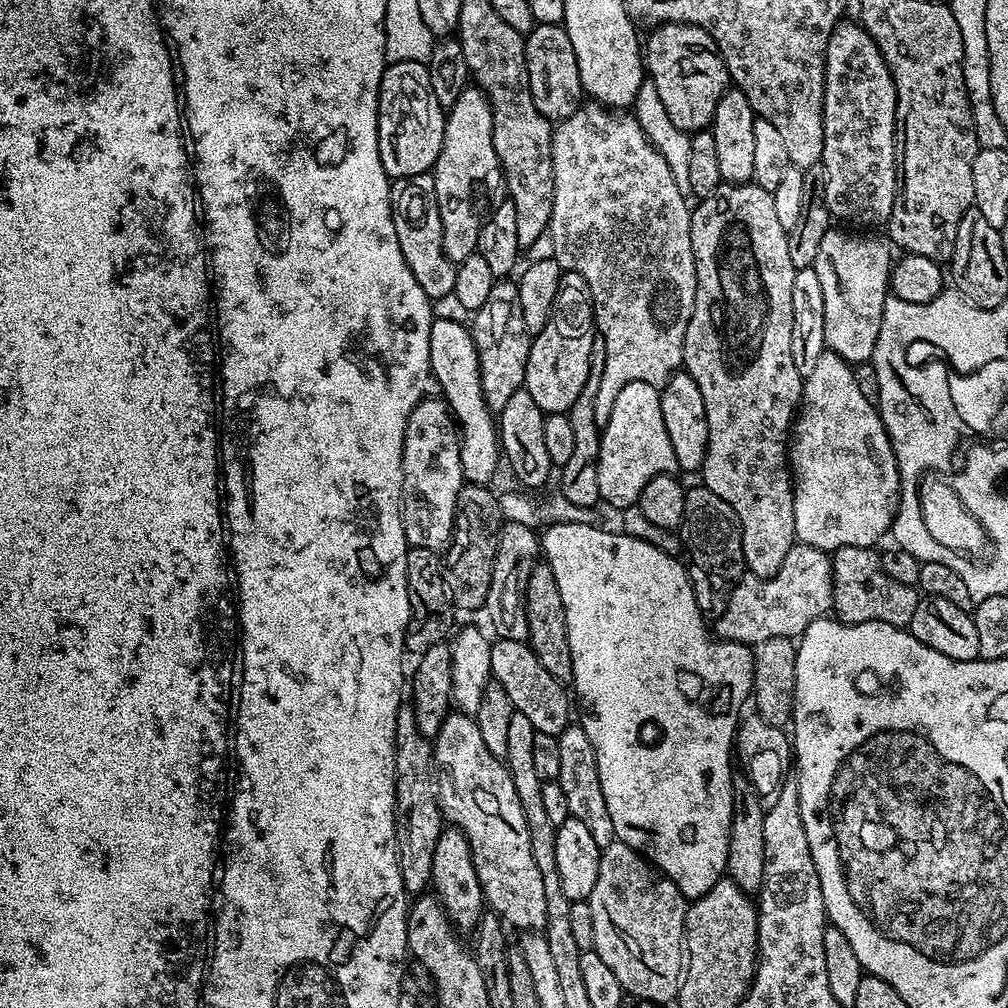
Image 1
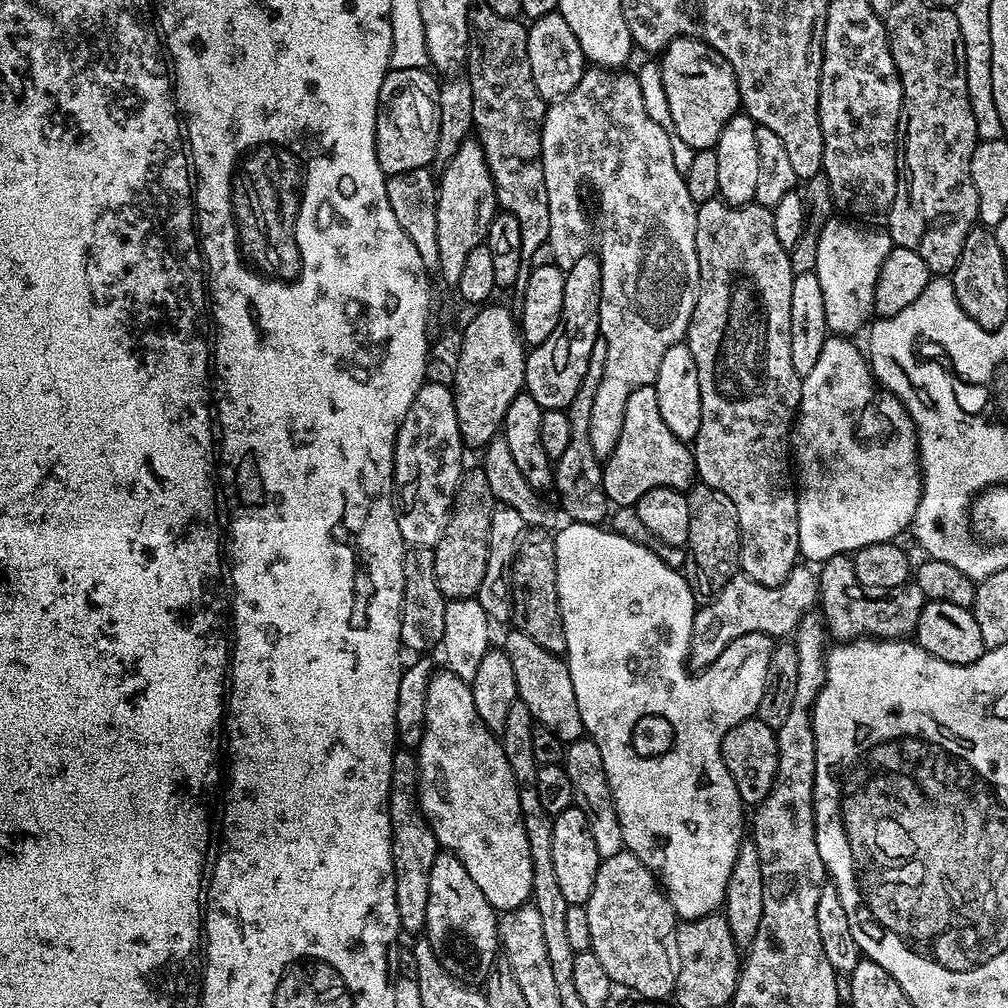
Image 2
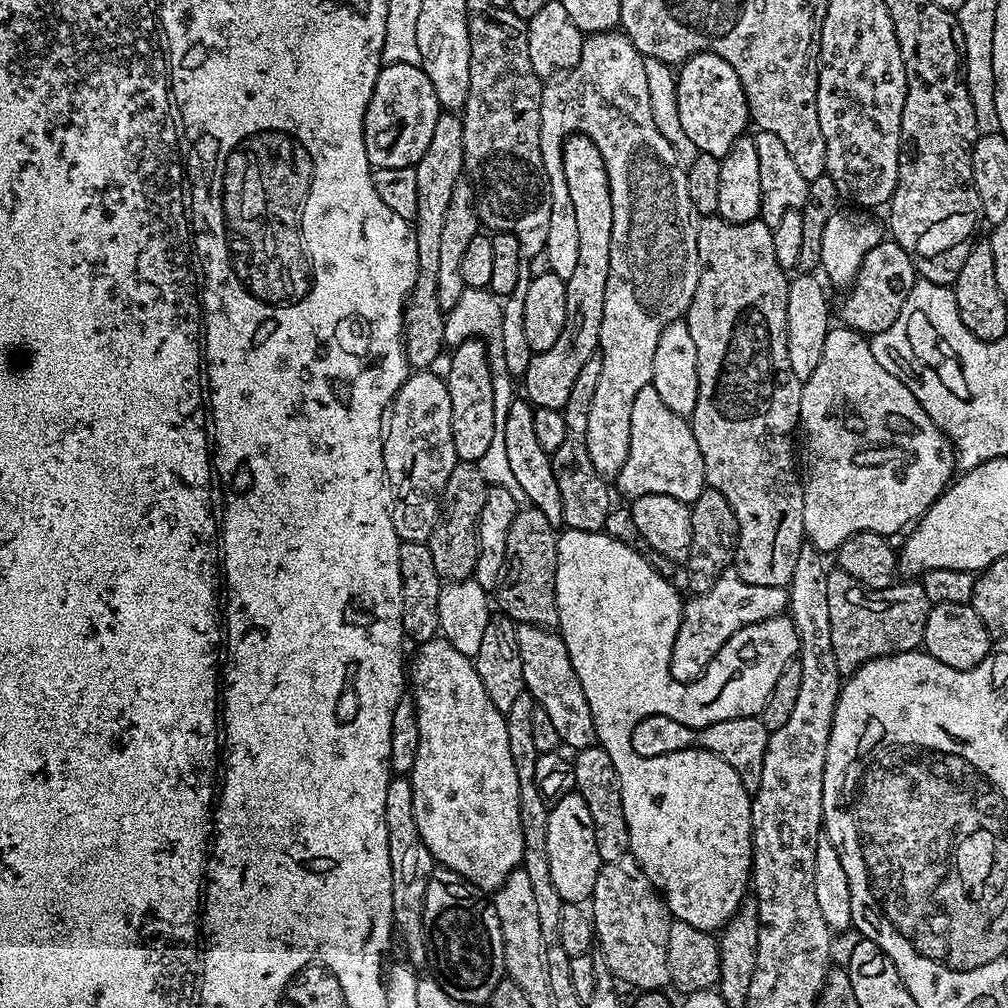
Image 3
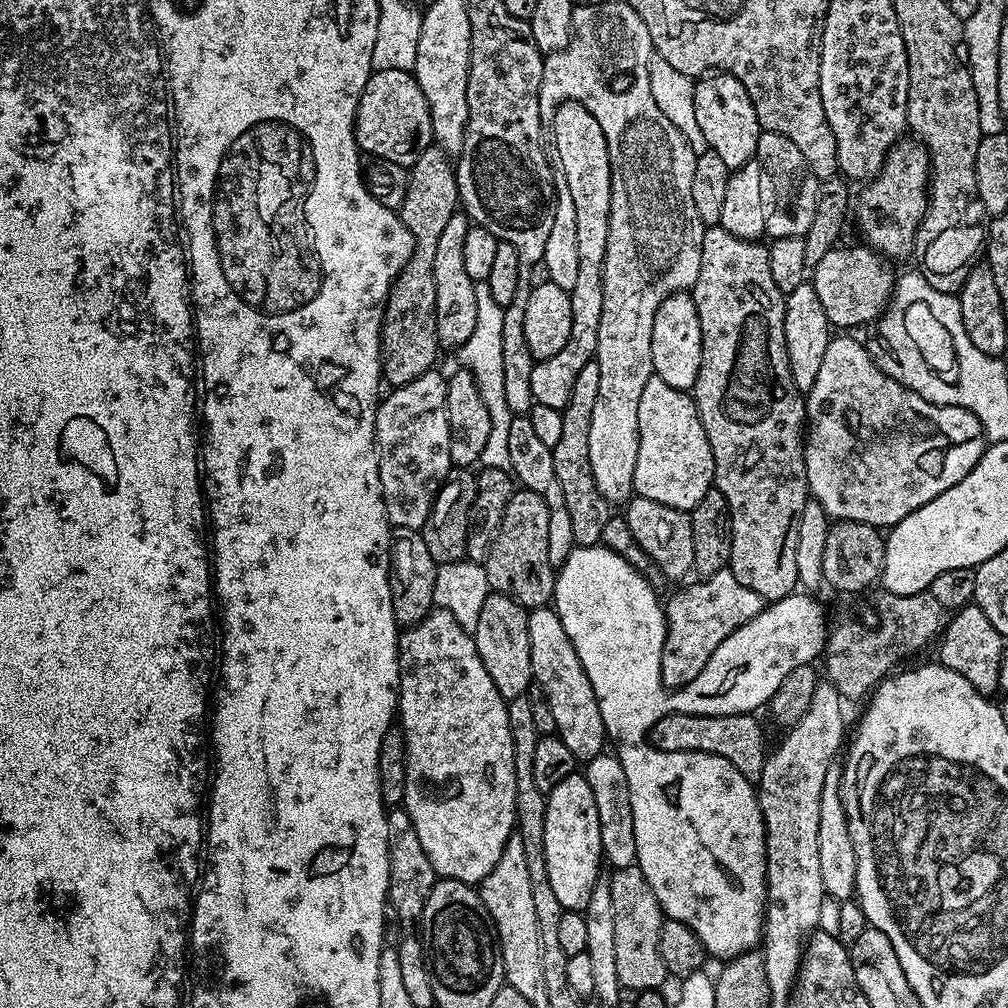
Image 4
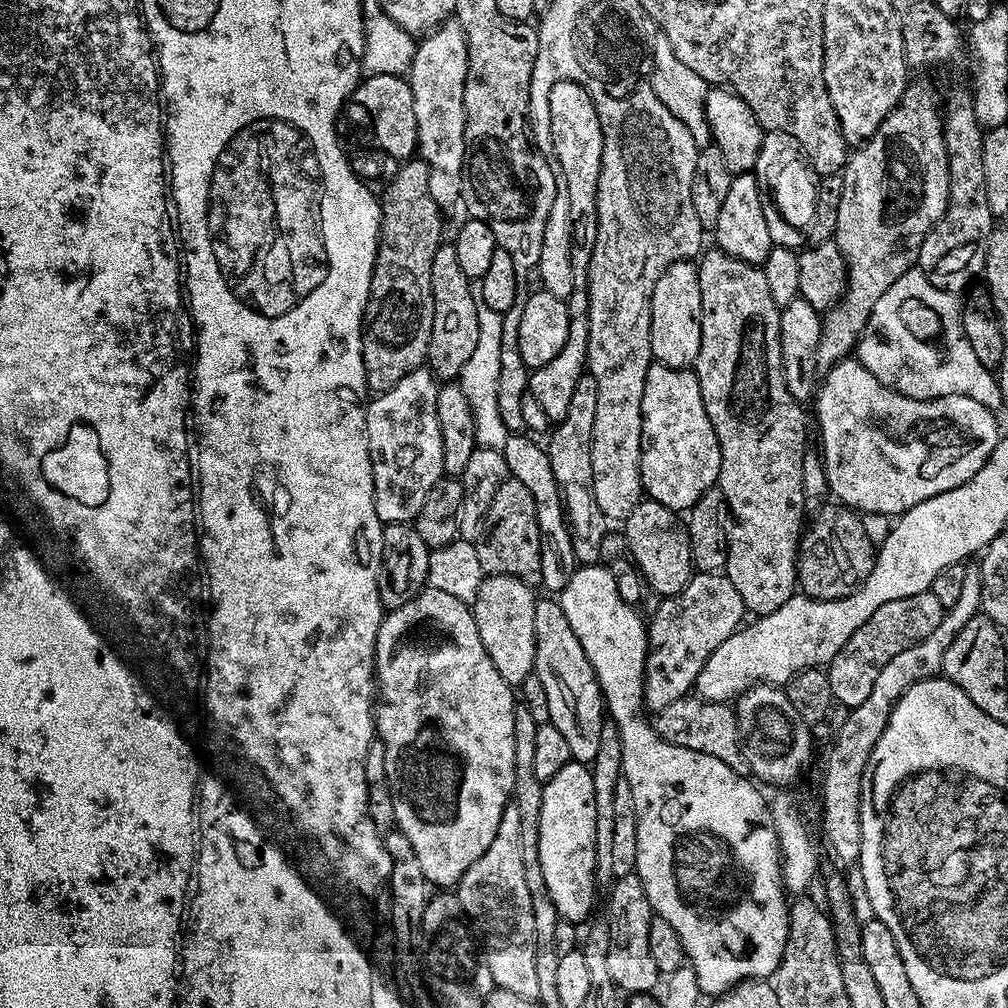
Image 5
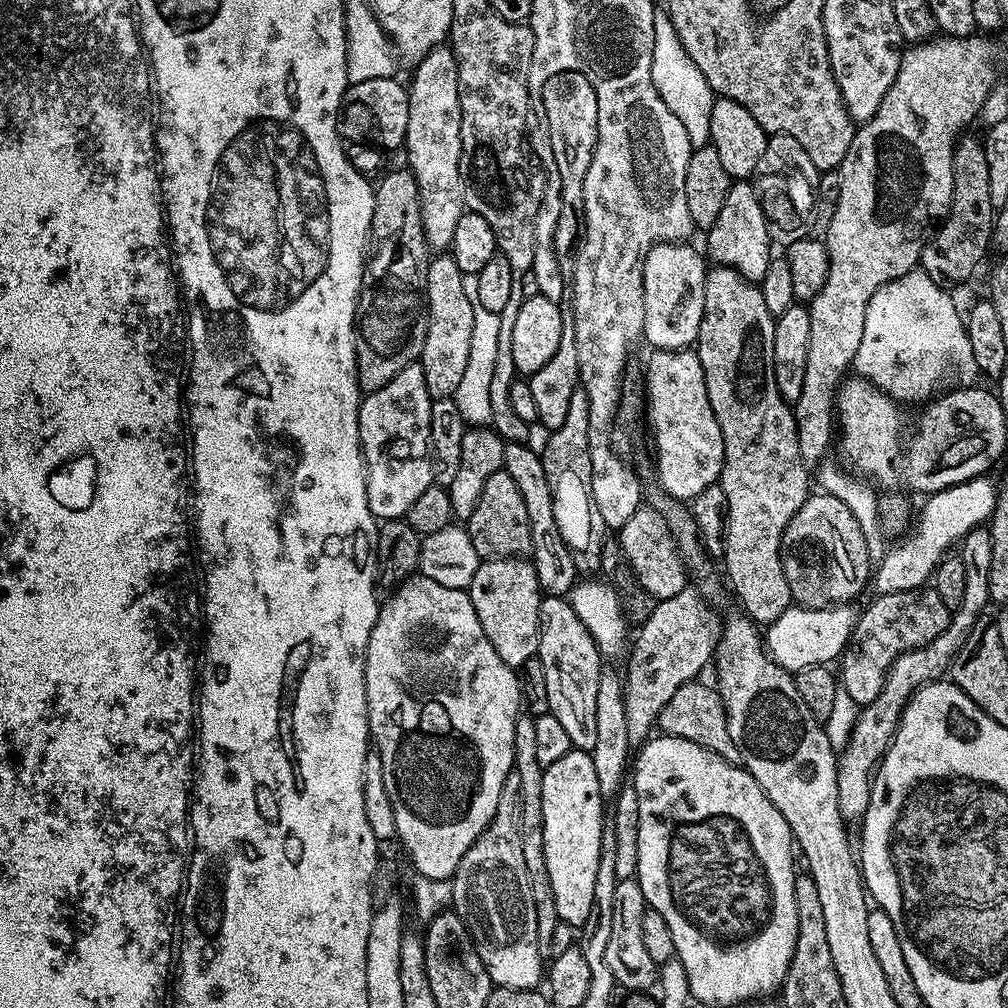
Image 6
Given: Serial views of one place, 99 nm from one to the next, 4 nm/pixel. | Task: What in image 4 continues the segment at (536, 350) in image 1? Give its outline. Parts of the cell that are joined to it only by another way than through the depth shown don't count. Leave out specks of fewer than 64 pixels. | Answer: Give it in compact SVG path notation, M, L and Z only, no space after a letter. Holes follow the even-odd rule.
M566 100L563 104L556 105L556 114L552 119L552 130L550 133L551 143L555 144L558 150L558 162L560 163L560 169L562 174L566 174L566 186L570 186L570 199L574 201L574 215L575 215L575 229L576 237L578 238L578 282L574 282L570 293L570 314L572 315L572 321L570 322L570 338L566 342L566 346L562 346L562 350L558 350L556 356L551 356L545 360L533 363L532 373L530 374L530 390L532 391L532 398L535 403L542 406L554 406L558 409L564 409L570 402L570 390L574 386L574 378L578 378L578 373L582 370L582 366L593 363L596 347L598 346L598 328L602 321L605 320L605 316L602 310L602 284L604 278L604 259L606 259L606 238L610 235L610 198L612 197L612 171L610 170L610 150L606 146L606 134L602 134L602 126L598 126L598 120L594 118L586 106L582 106L579 100Z

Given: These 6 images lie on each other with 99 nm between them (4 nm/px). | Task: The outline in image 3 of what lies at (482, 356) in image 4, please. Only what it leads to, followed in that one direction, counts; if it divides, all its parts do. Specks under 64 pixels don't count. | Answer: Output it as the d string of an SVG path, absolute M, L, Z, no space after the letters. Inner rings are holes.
M464 288L462 296L458 298L455 306L445 313L444 332L445 335L452 336L452 334L458 333L459 330L470 330L471 335L484 341L491 368L491 381L494 391L494 426L496 427L497 436L494 442L490 442L490 447L482 458L475 461L475 463L489 487L494 485L502 486L504 490L508 490L513 495L516 503L522 504L527 501L528 493L521 489L515 480L514 473L511 472L510 461L506 458L506 444L503 437L506 428L507 411L510 410L512 401L516 399L516 392L514 392L515 381L506 367L505 343L502 342L506 321L504 321L499 303L501 304L501 301L489 289Z

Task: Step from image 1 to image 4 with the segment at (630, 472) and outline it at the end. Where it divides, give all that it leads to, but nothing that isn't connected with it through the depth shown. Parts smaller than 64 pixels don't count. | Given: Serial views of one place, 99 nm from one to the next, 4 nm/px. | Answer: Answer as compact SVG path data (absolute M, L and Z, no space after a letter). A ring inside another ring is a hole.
M655 375L646 382L638 406L640 445L638 458L634 462L632 490L635 495L654 498L654 502L662 502L671 508L691 510L714 484L714 458L706 430L702 426L700 415L691 407L671 416L670 413L655 408L650 402L676 400L681 399L681 396L677 388L666 386L666 382Z

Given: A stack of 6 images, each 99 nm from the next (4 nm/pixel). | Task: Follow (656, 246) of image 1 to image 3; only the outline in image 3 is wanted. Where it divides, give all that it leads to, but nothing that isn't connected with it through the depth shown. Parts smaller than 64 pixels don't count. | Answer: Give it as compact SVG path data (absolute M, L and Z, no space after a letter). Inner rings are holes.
M623 31L593 32L585 35L582 46L582 58L572 67L571 72L555 82L544 84L542 94L542 110L539 120L539 149L542 151L543 170L547 174L548 188L551 194L550 234L546 234L544 251L550 256L551 272L558 274L566 281L570 274L574 274L574 266L578 266L578 226L574 223L574 206L570 206L570 190L567 189L565 167L562 166L564 154L564 141L573 134L588 136L604 159L604 165L610 178L612 191L612 205L614 206L614 230L612 231L612 248L610 250L610 274L606 282L606 302L604 303L604 317L600 331L600 347L598 354L602 358L602 378L598 382L598 390L594 390L594 402L590 402L590 426L586 426L586 450L590 450L590 462L594 462L594 470L605 480L615 481L617 474L626 462L626 454L630 454L630 410L634 410L634 398L638 398L638 390L642 386L651 384L652 371L654 370L654 350L658 350L658 338L662 338L662 330L670 322L681 319L687 313L690 302L694 298L694 290L698 286L700 277L700 263L698 262L698 230L702 219L700 213L694 210L690 202L690 190L686 190L686 168L678 158L674 146L666 138L662 138L662 130L658 130L658 122L654 122L654 114L650 110L650 86L646 86L645 57L640 55L628 36ZM557 83L557 84L556 84ZM632 120L636 123L636 136L632 133ZM648 172L648 180L640 180Z

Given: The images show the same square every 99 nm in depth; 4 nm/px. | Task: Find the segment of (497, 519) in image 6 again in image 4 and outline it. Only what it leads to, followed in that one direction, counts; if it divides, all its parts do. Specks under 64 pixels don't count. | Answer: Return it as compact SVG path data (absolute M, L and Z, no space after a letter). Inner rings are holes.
M521 487L513 491L510 502L502 514L502 522L496 527L488 556L484 559L484 573L489 589L501 596L508 596L525 610L545 607L556 591L556 572L546 551L550 538L550 510L544 497Z

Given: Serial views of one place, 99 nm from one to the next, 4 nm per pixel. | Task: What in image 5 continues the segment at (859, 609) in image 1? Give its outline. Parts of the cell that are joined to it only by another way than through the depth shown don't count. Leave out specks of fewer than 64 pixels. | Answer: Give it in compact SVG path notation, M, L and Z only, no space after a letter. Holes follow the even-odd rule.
M931 590L922 594L910 594L910 598L898 598L894 602L886 602L886 606L878 606L878 610L874 610L870 622L866 622L866 626L854 630L854 634L850 634L846 646L842 646L842 650L838 650L838 654L832 659L831 664L827 665L826 671L833 701L837 705L845 704L845 709L848 710L858 707L870 695L870 689L874 687L874 678L878 678L882 666L886 666L886 662L890 662L890 658L894 658L894 654L898 654L902 650L913 650L923 640L930 638L930 634L934 634L934 630L938 630L938 622L942 622L945 611L942 602L938 602L938 598L934 598Z

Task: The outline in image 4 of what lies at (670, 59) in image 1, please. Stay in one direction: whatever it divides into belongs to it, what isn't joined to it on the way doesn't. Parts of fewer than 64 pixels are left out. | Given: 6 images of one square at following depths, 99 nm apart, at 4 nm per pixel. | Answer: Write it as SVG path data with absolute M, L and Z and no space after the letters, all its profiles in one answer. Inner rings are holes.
M708 74L703 78L697 79L695 86L694 114L698 117L698 127L702 130L702 138L705 145L711 151L716 152L718 158L722 158L722 162L726 162L726 166L730 170L737 169L738 162L749 163L753 159L750 155L750 150L756 150L754 138L760 137L762 129L758 122L758 114L754 114L754 102L750 102L742 82L738 82L738 78L727 74Z

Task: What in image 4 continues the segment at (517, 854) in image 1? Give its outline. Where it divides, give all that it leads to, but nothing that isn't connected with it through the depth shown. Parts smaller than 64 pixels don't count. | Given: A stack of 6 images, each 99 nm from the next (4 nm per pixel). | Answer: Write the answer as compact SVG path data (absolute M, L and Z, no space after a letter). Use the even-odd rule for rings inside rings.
M433 610L424 617L423 620L405 627L398 636L398 659L400 662L400 687L398 689L398 724L404 727L402 739L404 745L404 799L402 808L408 813L412 820L413 828L417 832L418 840L421 843L422 850L425 851L426 858L432 863L432 868L435 870L437 877L445 880L460 880L463 884L473 886L479 885L480 881L486 878L486 874L490 874L494 870L494 866L498 862L498 858L502 858L502 850L506 846L506 842L514 835L516 826L516 771L514 770L514 762L516 761L516 747L512 745L512 735L510 734L510 726L508 725L508 706L500 691L494 686L494 682L490 678L490 674L486 674L486 666L482 666L482 658L476 649L476 641L471 635L464 633L465 625L457 620L451 612L447 610Z

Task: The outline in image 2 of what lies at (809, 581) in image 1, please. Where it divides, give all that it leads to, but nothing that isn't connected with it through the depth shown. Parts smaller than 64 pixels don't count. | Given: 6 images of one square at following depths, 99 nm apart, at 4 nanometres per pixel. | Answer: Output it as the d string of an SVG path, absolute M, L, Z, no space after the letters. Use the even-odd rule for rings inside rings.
M803 566L792 569L791 574L779 586L762 586L749 576L737 574L707 604L697 607L690 630L690 650L687 667L711 669L722 650L746 634L766 634L773 638L788 638L795 633L798 622L817 607L820 586L818 576Z

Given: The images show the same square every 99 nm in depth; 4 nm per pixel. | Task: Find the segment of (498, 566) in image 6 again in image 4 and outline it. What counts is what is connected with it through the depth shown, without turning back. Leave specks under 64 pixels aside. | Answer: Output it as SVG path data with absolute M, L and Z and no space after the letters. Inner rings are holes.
M490 594L482 602L480 613L474 621L476 649L486 666L486 674L494 682L505 701L527 693L533 683L532 655L530 654L530 634L528 633L528 612L518 602L508 596Z

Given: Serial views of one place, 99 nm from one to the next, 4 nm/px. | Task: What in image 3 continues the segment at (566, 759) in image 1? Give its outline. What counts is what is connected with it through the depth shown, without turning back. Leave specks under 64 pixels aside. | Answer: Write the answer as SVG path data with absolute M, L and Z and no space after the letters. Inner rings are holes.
M602 746L579 749L572 760L576 786L582 798L586 798L586 806L590 806L590 818L594 818L594 842L598 842L598 854L601 861L617 860L629 855L630 830L626 826L626 814L622 810L620 797L620 775L616 769L616 761L610 758L608 751Z

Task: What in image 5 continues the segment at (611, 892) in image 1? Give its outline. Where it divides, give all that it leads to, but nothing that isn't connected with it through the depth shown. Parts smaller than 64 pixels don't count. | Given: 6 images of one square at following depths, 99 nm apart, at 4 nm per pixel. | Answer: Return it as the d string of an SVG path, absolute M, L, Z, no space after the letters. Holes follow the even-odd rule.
M636 872L613 879L610 885L612 897L608 900L608 957L606 966L610 970L610 978L616 983L617 989L624 994L635 994L638 992L652 992L655 984L661 983L662 974L658 966L654 966L654 958L650 954L650 922L653 918L653 910L650 906L650 898L646 898L644 884Z

